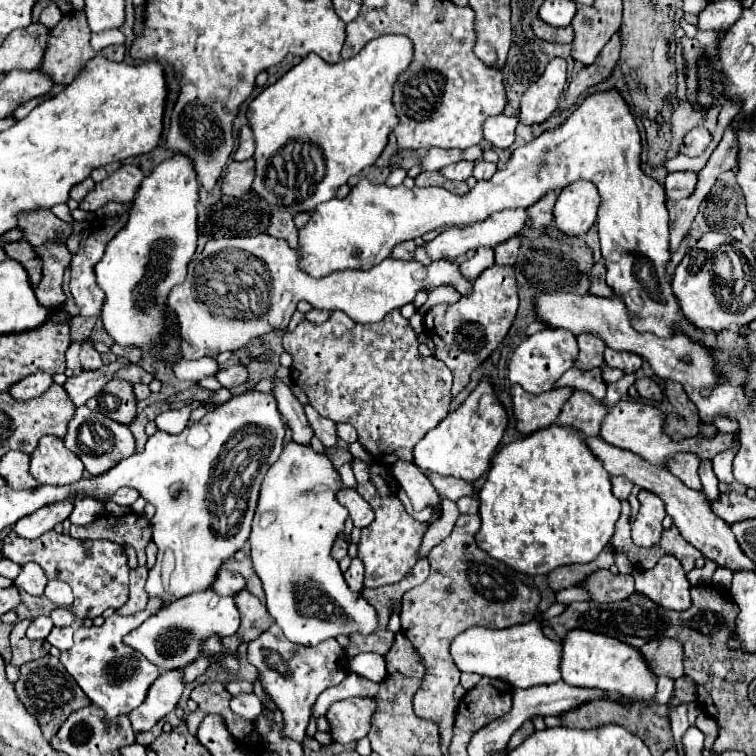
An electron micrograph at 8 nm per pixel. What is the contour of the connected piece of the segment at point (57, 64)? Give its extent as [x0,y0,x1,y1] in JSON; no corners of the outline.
[40,10,124,84]

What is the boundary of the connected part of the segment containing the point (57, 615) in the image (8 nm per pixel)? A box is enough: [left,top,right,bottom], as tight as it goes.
[50,608,74,626]

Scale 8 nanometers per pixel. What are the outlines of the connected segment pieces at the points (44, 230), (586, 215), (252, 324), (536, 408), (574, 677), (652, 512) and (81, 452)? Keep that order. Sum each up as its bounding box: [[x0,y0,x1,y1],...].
[[18,208,72,246],[554,180,600,236],[168,234,472,360],[510,386,572,436],[560,630,656,702],[632,490,666,548],[64,406,136,476]]

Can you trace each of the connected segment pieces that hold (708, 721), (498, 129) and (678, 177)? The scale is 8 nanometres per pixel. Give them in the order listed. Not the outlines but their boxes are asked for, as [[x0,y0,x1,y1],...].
[[694,712,718,750],[482,116,518,148],[664,172,698,200]]

